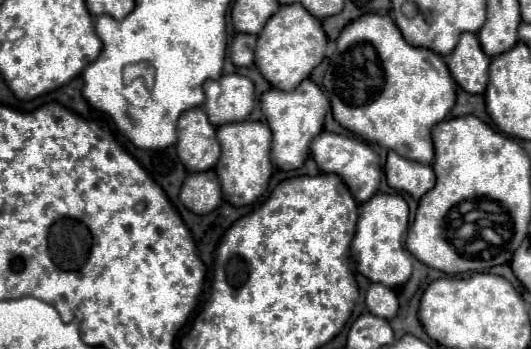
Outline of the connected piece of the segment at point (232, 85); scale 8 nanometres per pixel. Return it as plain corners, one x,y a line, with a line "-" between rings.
222,75
218,81
204,83
204,113
214,127
246,121
254,109
254,83
244,75

